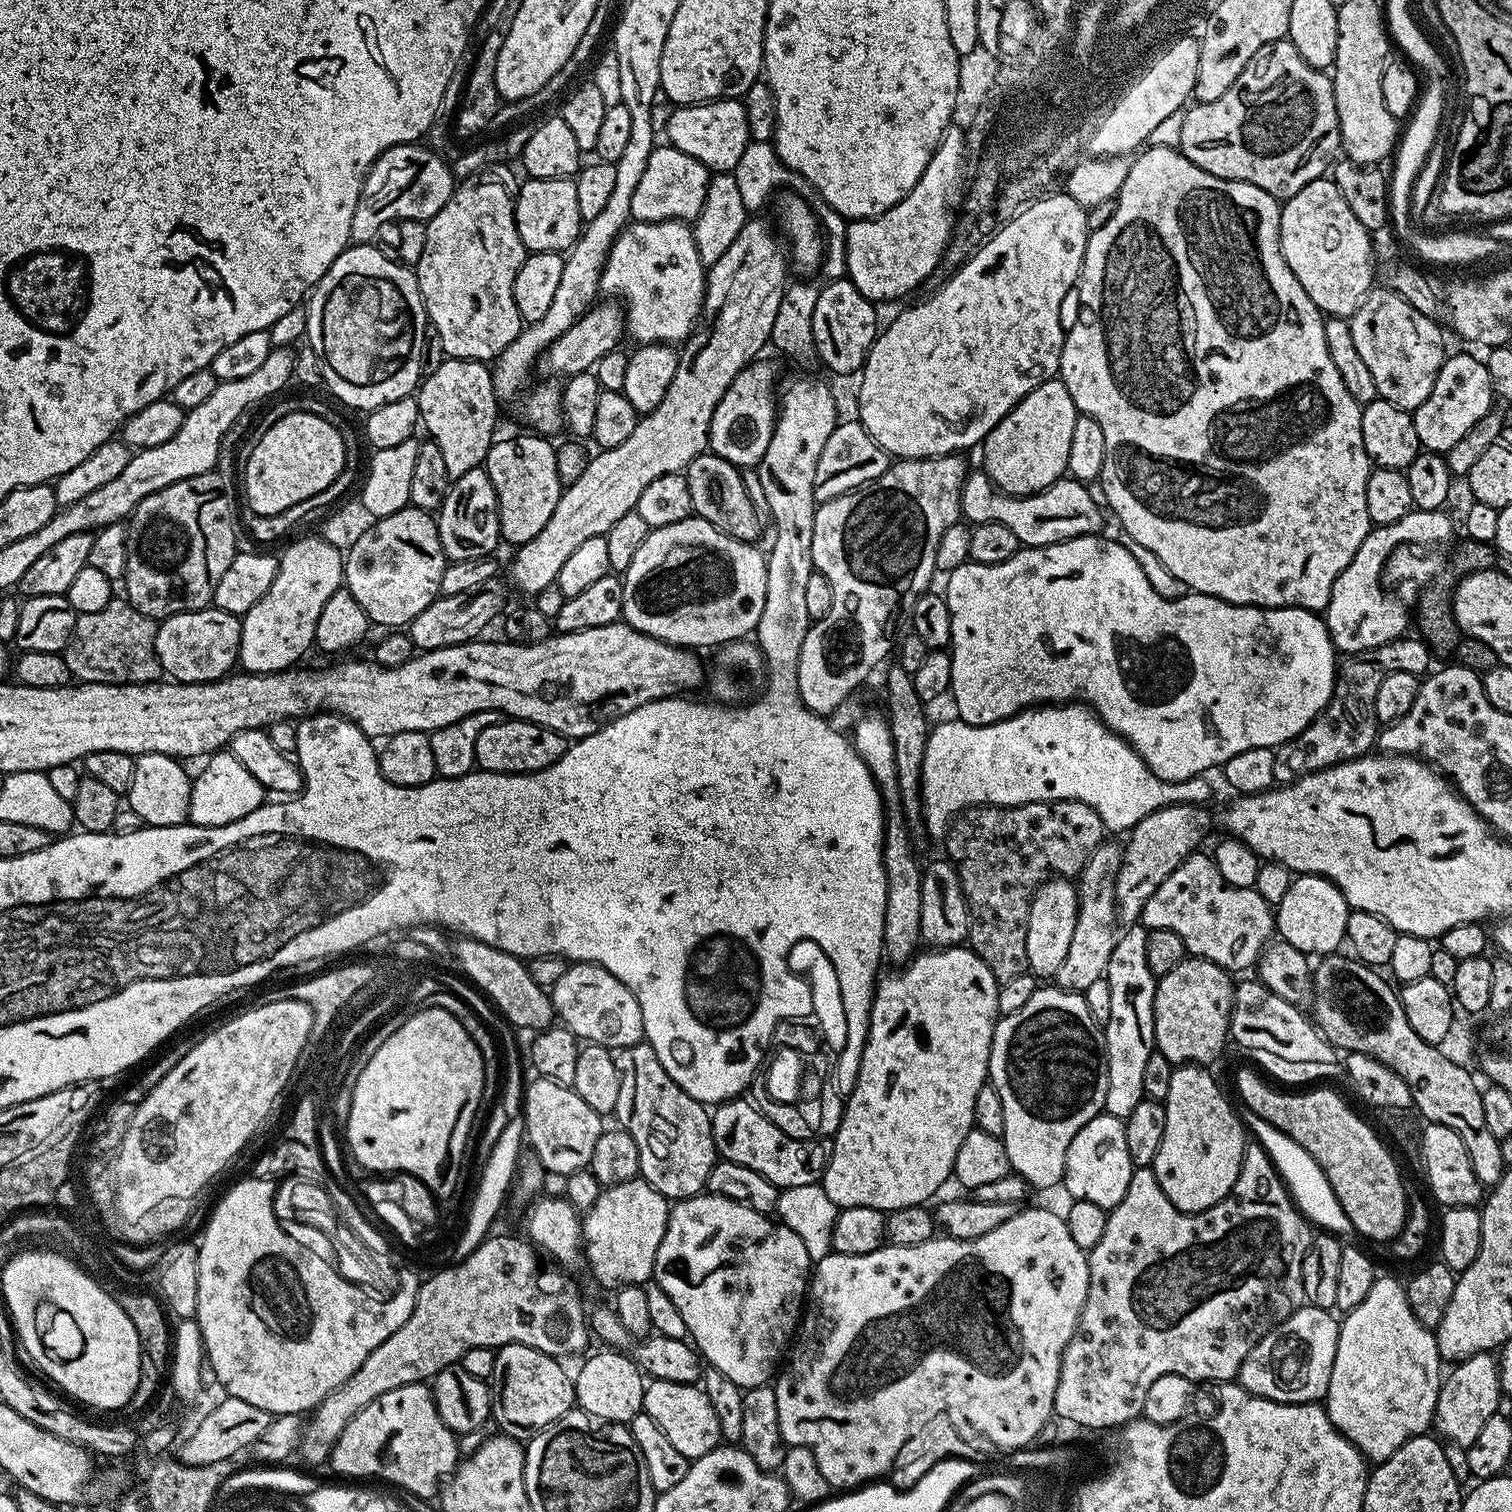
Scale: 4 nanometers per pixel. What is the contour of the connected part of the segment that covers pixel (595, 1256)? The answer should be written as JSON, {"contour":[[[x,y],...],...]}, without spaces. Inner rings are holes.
{"contour":[[[643,1178],[621,1184],[609,1184],[601,1191],[598,1202],[582,1216],[582,1235],[586,1266],[592,1270],[597,1282],[604,1288],[615,1290],[625,1284],[647,1285],[654,1276],[654,1258],[658,1258],[658,1246],[662,1246],[662,1234],[666,1234],[670,1201]]]}

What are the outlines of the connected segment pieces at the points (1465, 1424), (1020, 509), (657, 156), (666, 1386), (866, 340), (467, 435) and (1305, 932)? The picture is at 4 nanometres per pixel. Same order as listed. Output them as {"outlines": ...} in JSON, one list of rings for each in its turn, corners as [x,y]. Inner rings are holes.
{"outlines":[[[[1483,1352],[1469,1360],[1459,1361],[1453,1368],[1456,1369],[1443,1377],[1440,1386],[1434,1428],[1447,1443],[1468,1449],[1470,1442],[1478,1438],[1482,1426],[1486,1426],[1486,1418],[1501,1411],[1500,1365],[1493,1353]]],[[[972,470],[960,491],[960,511],[965,521],[972,524],[1002,522],[1025,548],[1041,548],[1079,536],[1097,535],[1106,519],[1100,508],[1098,501],[1090,498],[1088,485],[1071,478],[1056,480],[1046,490],[1029,496],[1011,496],[999,491],[987,472]]],[[[671,146],[653,148],[650,162],[646,162],[646,170],[638,181],[638,186],[634,186],[634,199],[630,201],[632,220],[636,222],[696,221],[703,208],[703,202],[706,201],[709,179],[709,168],[698,162],[698,158],[690,158],[690,154],[682,154],[682,150]]],[[[652,1380],[644,1390],[642,1411],[650,1418],[654,1418],[654,1422],[658,1422],[662,1434],[670,1438],[670,1443],[689,1462],[702,1458],[702,1454],[710,1454],[710,1450],[721,1447],[718,1414],[714,1414],[714,1406],[710,1406],[710,1398],[706,1398],[703,1387],[682,1382]]],[[[847,278],[829,280],[820,288],[818,302],[814,302],[814,342],[819,363],[832,372],[844,376],[847,372],[859,373],[864,367],[868,351],[878,335],[876,308]]],[[[445,358],[438,370],[425,375],[415,393],[420,407],[420,424],[442,450],[449,481],[481,467],[492,448],[496,432],[498,397],[492,381],[492,368],[483,360]]],[[[1297,875],[1290,890],[1286,890],[1286,898],[1275,905],[1274,928],[1279,939],[1294,946],[1294,950],[1302,950],[1309,958],[1324,958],[1335,953],[1339,944],[1345,943],[1349,911],[1346,898],[1342,898],[1338,886],[1321,876]]]]}

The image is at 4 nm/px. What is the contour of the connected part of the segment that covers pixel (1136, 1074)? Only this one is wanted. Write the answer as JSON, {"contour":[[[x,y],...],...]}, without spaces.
{"contour":[[[1128,926],[1123,929],[1116,937],[1116,945],[1110,954],[1110,962],[1108,963],[1108,971],[1106,978],[1110,982],[1110,1018],[1107,1024],[1103,1025],[1104,1033],[1104,1052],[1108,1056],[1108,1085],[1106,1086],[1106,1102],[1104,1103],[1104,1112],[1109,1116],[1116,1116],[1119,1120],[1127,1120],[1130,1114],[1134,1114],[1134,1106],[1138,1106],[1138,1102],[1146,1099],[1142,1090],[1142,1081],[1146,1070],[1146,1061],[1150,1059],[1150,1054],[1156,1047],[1156,1039],[1154,1038],[1154,998],[1156,997],[1156,981],[1158,979],[1150,970],[1150,966],[1146,962],[1146,942],[1148,941],[1149,929],[1143,926]]]}

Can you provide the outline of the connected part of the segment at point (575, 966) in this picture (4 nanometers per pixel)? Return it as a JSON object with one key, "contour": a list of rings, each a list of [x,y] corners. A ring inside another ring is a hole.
{"contour":[[[573,963],[566,970],[566,974],[562,974],[562,978],[558,978],[558,982],[552,985],[550,995],[559,1021],[563,1025],[570,1026],[572,1033],[581,1042],[600,1044],[604,1048],[619,1050],[644,1040],[644,1019],[642,1010],[638,1006],[638,998],[634,998],[632,991],[622,986],[622,982],[618,982],[618,978],[614,978],[614,974],[610,974],[610,970],[602,966]]]}

